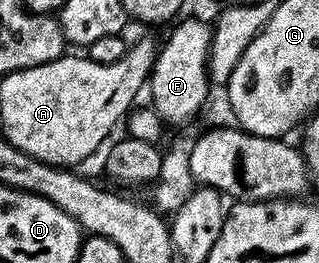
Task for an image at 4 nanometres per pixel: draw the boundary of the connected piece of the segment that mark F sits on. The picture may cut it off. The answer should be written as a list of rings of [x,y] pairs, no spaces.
[[[202,19],[175,22],[170,36],[158,49],[158,59],[150,70],[148,80],[149,102],[163,124],[186,123],[206,103],[206,94],[212,88],[208,74],[210,65],[210,36],[212,27]]]

